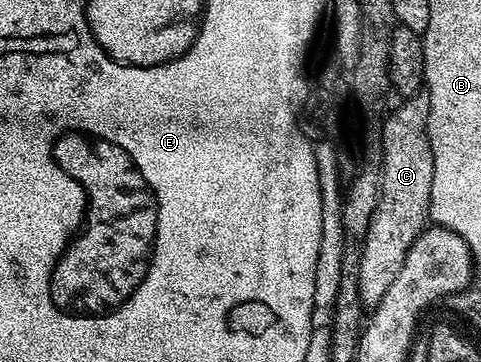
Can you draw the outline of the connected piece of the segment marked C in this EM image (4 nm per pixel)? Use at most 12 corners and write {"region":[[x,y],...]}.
{"region":[[429,94],[406,99],[379,149],[359,298],[372,310],[429,220]]}

